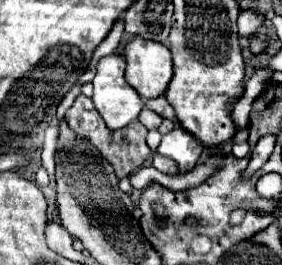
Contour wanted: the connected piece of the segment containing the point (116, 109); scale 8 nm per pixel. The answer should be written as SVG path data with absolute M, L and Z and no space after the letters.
M107 55L99 61L93 87L93 103L109 129L121 129L139 117L143 101L125 81L123 55Z

